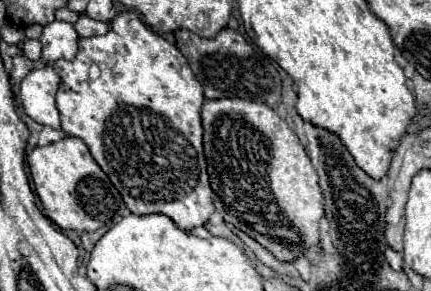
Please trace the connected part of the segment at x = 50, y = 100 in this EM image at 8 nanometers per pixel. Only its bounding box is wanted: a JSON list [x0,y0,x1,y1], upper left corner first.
[20,65,60,131]

